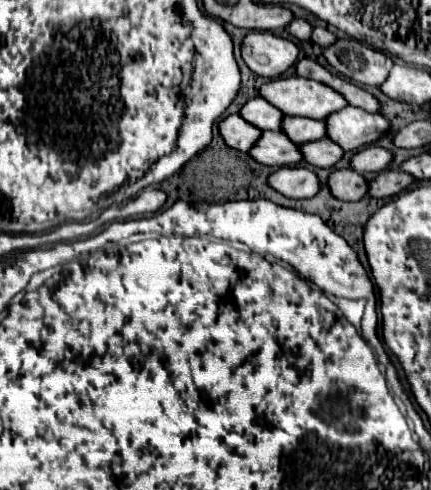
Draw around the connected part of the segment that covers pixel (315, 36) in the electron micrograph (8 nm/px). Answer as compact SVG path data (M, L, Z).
M313 28L311 40L315 44L319 44L319 46L327 46L327 44L333 44L335 42L335 36L327 28Z

